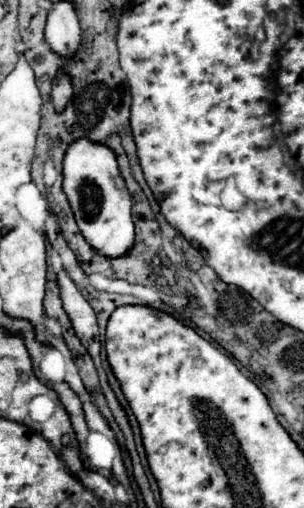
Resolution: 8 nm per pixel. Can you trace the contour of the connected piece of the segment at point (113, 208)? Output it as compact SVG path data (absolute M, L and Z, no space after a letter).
M77 140L63 160L63 192L69 198L77 226L87 244L105 258L121 258L135 246L135 226L131 218L131 196L119 174L113 150L91 140Z

